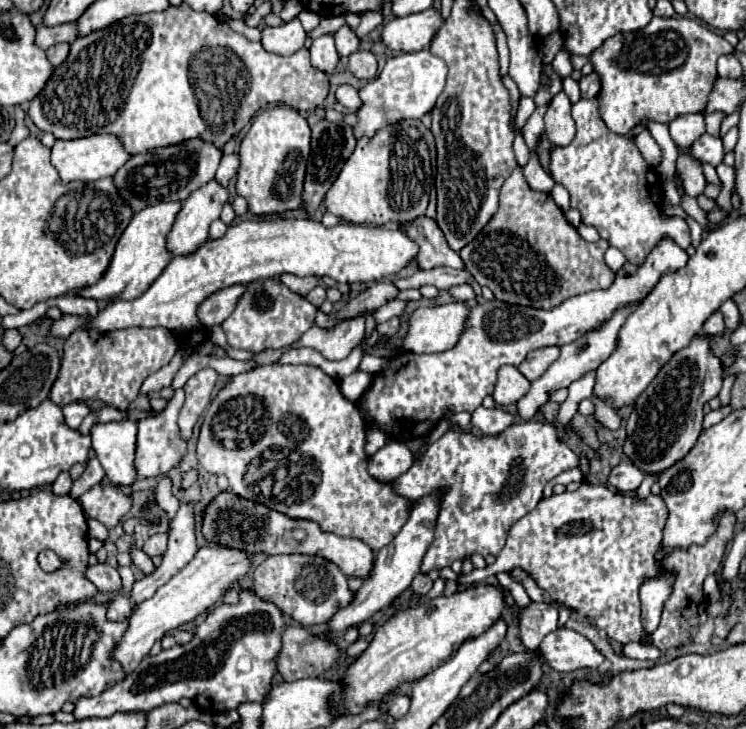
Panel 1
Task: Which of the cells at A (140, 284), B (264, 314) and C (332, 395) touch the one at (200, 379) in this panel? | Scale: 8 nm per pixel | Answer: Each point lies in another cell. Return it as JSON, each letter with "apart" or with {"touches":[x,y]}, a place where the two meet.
{"A":"apart","B":"apart","C":{"touches":[207,405]}}

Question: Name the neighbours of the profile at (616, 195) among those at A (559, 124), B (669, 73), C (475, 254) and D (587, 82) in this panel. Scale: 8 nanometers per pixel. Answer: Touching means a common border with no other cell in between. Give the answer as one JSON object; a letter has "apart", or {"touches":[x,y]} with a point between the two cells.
{"A":{"touches":[575,129]},"B":{"touches":[608,126]},"C":{"touches":[605,240]},"D":{"touches":[591,97]}}

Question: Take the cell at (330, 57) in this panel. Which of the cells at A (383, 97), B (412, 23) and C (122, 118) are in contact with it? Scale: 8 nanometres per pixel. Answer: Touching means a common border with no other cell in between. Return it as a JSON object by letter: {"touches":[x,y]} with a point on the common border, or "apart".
{"A":"apart","B":"apart","C":{"touches":[314,65]}}

